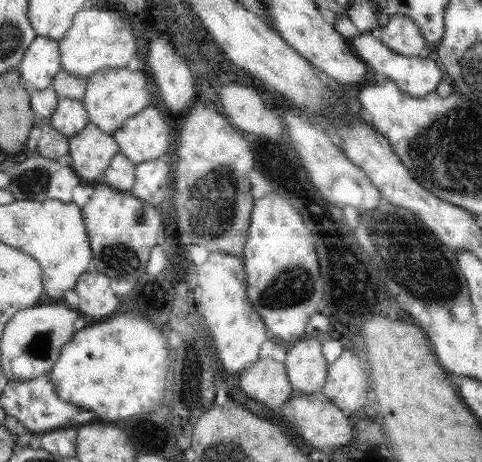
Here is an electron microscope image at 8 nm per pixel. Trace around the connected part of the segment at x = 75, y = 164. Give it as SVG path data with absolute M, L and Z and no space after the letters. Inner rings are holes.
M90 121L77 135L69 137L71 167L87 184L105 176L113 159L120 154L120 143L114 134L101 130Z

